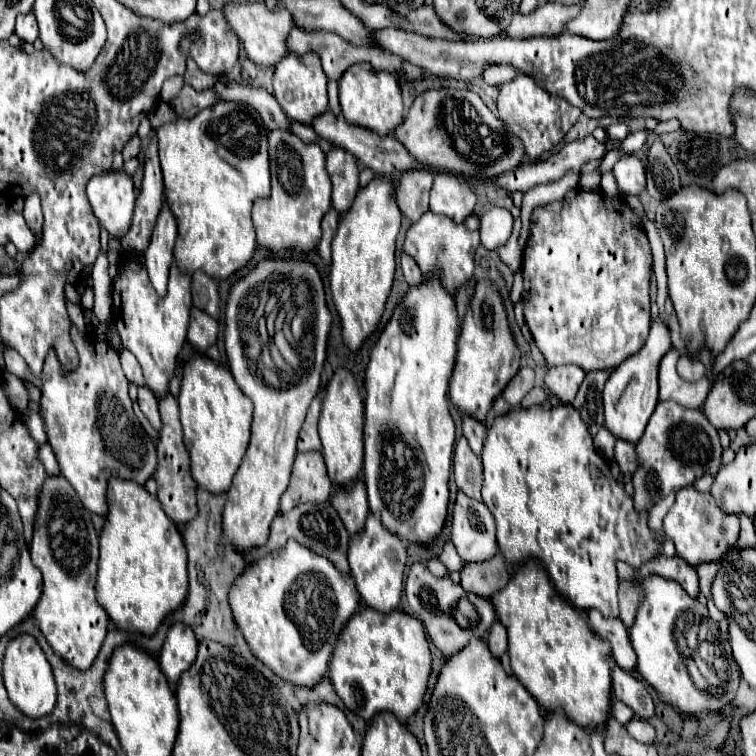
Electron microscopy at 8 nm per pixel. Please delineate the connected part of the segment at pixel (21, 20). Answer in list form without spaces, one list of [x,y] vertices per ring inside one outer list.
[[[33,11],[27,15],[17,15],[17,23],[15,23],[15,33],[25,41],[25,43],[33,43],[39,37],[39,29],[37,29],[37,21]]]

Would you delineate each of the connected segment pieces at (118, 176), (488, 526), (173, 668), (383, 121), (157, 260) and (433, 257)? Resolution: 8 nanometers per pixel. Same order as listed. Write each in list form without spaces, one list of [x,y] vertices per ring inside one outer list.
[[[109,171],[93,177],[85,191],[99,225],[109,233],[109,237],[121,239],[129,231],[133,219],[135,187],[131,177],[123,171]]]
[[[459,493],[453,509],[451,541],[465,563],[481,563],[497,553],[493,515],[481,501]]]
[[[175,623],[169,629],[159,655],[161,671],[165,673],[169,683],[177,683],[181,673],[193,665],[197,657],[197,645],[197,637],[193,635],[193,631],[189,631],[189,627],[185,627],[185,623]]]
[[[367,63],[351,65],[343,73],[339,79],[339,103],[347,123],[375,131],[381,137],[393,133],[395,127],[403,123],[403,103],[397,79],[388,71],[373,71],[373,67]]]
[[[163,205],[161,215],[157,219],[151,243],[145,251],[145,265],[149,271],[149,279],[159,297],[167,293],[167,275],[173,263],[173,247],[175,247],[175,219],[169,207]]]
[[[427,211],[417,223],[413,223],[407,229],[403,253],[411,255],[417,261],[425,279],[439,273],[441,275],[439,279],[445,285],[445,291],[451,291],[451,295],[457,297],[459,287],[467,279],[473,277],[477,247],[479,247],[479,231],[469,231],[463,223],[457,225],[445,215],[435,215],[431,211]]]

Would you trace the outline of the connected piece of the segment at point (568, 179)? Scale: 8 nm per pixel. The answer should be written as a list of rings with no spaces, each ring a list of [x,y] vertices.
[[[571,171],[553,183],[541,183],[541,185],[535,185],[531,191],[525,191],[523,203],[521,203],[521,231],[525,229],[529,233],[531,211],[537,205],[545,205],[545,203],[563,199],[565,193],[569,193],[577,183],[579,183],[579,175],[577,175],[577,171]]]

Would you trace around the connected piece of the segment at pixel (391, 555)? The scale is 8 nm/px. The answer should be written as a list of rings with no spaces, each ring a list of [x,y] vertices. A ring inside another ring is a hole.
[[[369,515],[367,527],[363,529],[363,533],[351,537],[351,543],[349,543],[351,575],[357,583],[361,599],[367,603],[367,607],[381,611],[381,613],[389,613],[399,607],[405,561],[407,561],[407,543],[397,539],[397,535],[385,531],[385,527],[381,527],[381,521],[377,519],[377,515]]]

